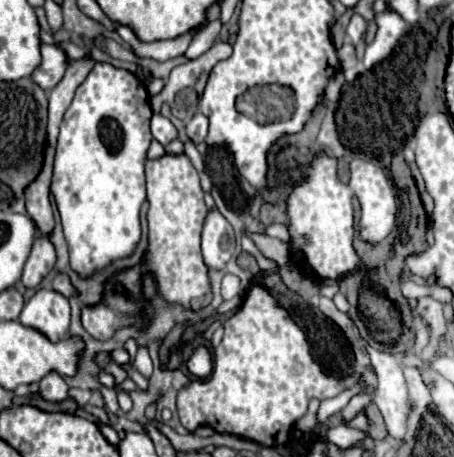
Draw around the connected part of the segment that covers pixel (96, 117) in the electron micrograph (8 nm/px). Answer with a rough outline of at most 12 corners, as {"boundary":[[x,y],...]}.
{"boundary":[[94,64],[50,192],[82,276],[132,254],[152,142],[146,86]]}

